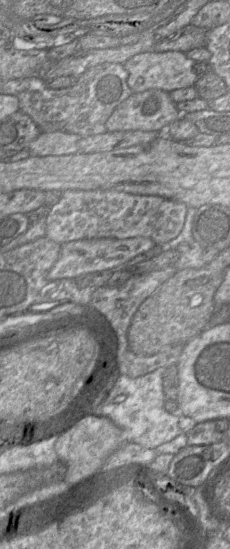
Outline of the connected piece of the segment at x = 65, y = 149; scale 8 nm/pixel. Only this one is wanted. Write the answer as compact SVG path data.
M63 131L41 132L27 147L30 156L67 155L79 152L82 137Z

